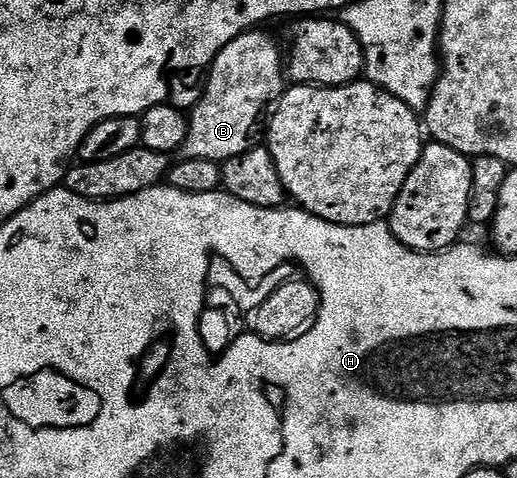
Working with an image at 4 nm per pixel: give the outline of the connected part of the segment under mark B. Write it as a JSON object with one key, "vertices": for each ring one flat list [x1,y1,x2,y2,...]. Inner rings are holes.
{"vertices":[[252,29,244,35,239,35,225,49,217,53,205,75,207,92,201,101,189,113,189,133,183,143,181,151,188,159,208,159,217,164,237,157,241,153,251,150,253,140,251,134,263,115,267,106,278,101,285,90,285,51,279,48,279,43,271,35,266,35,263,29]]}

